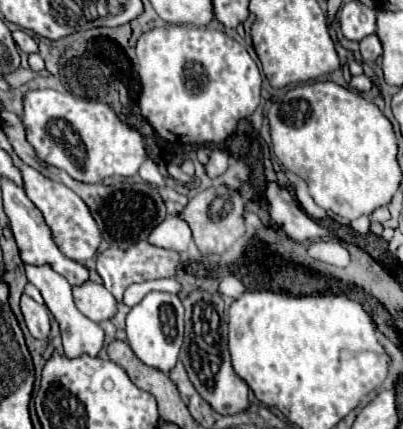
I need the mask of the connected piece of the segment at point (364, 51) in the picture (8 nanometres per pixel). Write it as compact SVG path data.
M370 34L360 40L360 54L364 62L374 62L378 56L382 56L382 42L378 34Z

